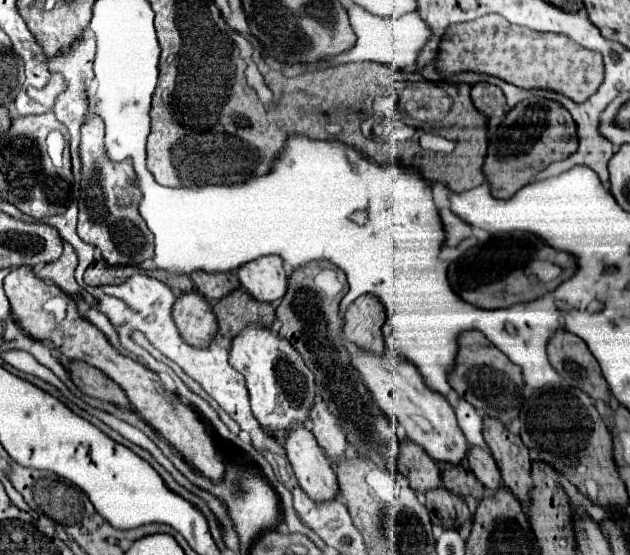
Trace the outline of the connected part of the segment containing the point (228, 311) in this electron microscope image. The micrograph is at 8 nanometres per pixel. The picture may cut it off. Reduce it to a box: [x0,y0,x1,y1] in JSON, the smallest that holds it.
[213,288,275,338]

